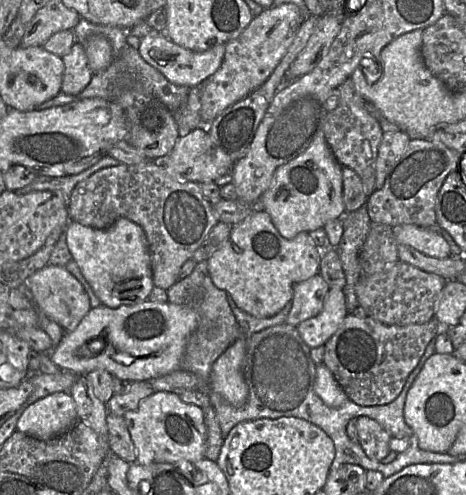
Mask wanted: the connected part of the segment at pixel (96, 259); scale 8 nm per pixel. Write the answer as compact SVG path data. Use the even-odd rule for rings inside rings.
M119 218L108 228L96 229L70 220L65 230L72 259L102 305L117 308L148 300L155 285L148 240L139 224L127 218Z

